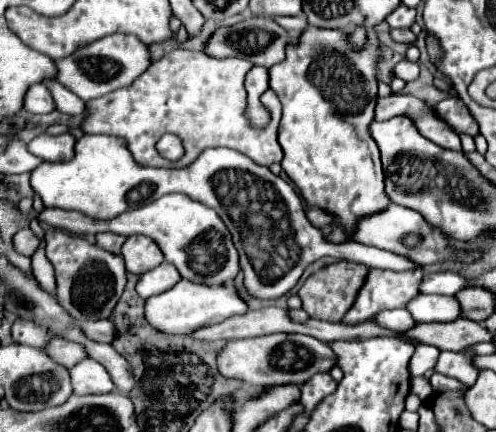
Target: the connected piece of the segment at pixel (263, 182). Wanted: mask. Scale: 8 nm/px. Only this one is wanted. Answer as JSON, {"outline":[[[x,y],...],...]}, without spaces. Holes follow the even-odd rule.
{"outline":[[[83,135],[75,145],[75,157],[71,161],[41,163],[33,169],[31,187],[39,193],[45,207],[79,211],[93,219],[113,219],[129,209],[153,203],[167,193],[189,195],[215,209],[221,221],[225,221],[225,227],[233,237],[233,245],[239,251],[245,289],[257,299],[277,299],[285,295],[297,285],[307,265],[325,255],[337,255],[345,261],[391,271],[415,271],[421,267],[407,257],[367,247],[363,243],[347,241],[331,245],[329,241],[323,241],[321,231],[307,221],[301,199],[285,179],[227,147],[205,149],[185,169],[155,169],[137,165],[125,147],[125,141],[119,137]],[[215,175],[217,191],[213,183]]]}

